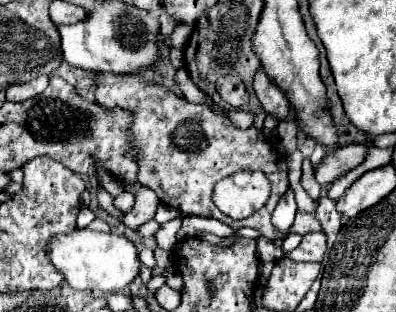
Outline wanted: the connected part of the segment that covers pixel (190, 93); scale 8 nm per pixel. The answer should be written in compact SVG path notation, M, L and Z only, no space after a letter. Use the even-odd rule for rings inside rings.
M180 68L180 70L178 70L176 80L178 80L178 86L180 86L180 90L182 90L182 96L184 96L188 102L192 102L192 104L204 104L204 106L208 106L208 108L214 108L214 106L216 106L214 100L212 100L206 92L202 92L202 90L192 82L192 78L190 78L190 74L188 74L186 68Z

